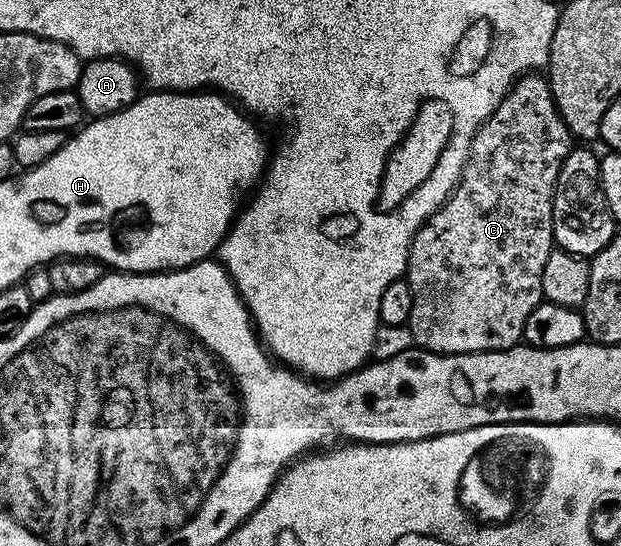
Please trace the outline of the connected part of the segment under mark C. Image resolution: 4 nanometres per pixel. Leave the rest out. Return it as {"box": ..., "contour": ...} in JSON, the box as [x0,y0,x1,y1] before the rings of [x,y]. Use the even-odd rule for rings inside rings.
{"box":[407,74,575,356],"contour":[[[525,74],[522,75],[517,81],[514,82],[512,88],[510,88],[509,93],[503,98],[503,102],[499,102],[499,106],[491,113],[490,116],[482,122],[481,128],[475,134],[475,138],[471,142],[469,147],[469,157],[465,163],[465,167],[461,170],[461,177],[459,182],[453,188],[453,192],[446,199],[444,204],[441,205],[439,210],[435,210],[429,215],[429,219],[425,221],[425,224],[417,233],[415,238],[411,242],[409,247],[409,267],[407,269],[407,279],[409,285],[411,286],[411,318],[409,319],[408,327],[413,335],[413,343],[418,348],[425,348],[428,352],[438,352],[441,356],[454,356],[455,354],[471,354],[472,352],[503,352],[506,348],[516,348],[522,343],[523,337],[525,335],[525,327],[527,326],[527,318],[531,314],[531,310],[535,310],[535,306],[539,306],[543,302],[543,297],[541,291],[543,290],[543,266],[547,262],[547,258],[553,252],[555,247],[555,241],[553,239],[553,191],[557,185],[557,179],[559,178],[559,170],[563,166],[563,162],[567,158],[567,154],[574,147],[575,138],[567,130],[567,126],[563,122],[563,118],[559,114],[559,110],[555,106],[553,101],[553,95],[549,89],[548,79],[541,74]]]}

